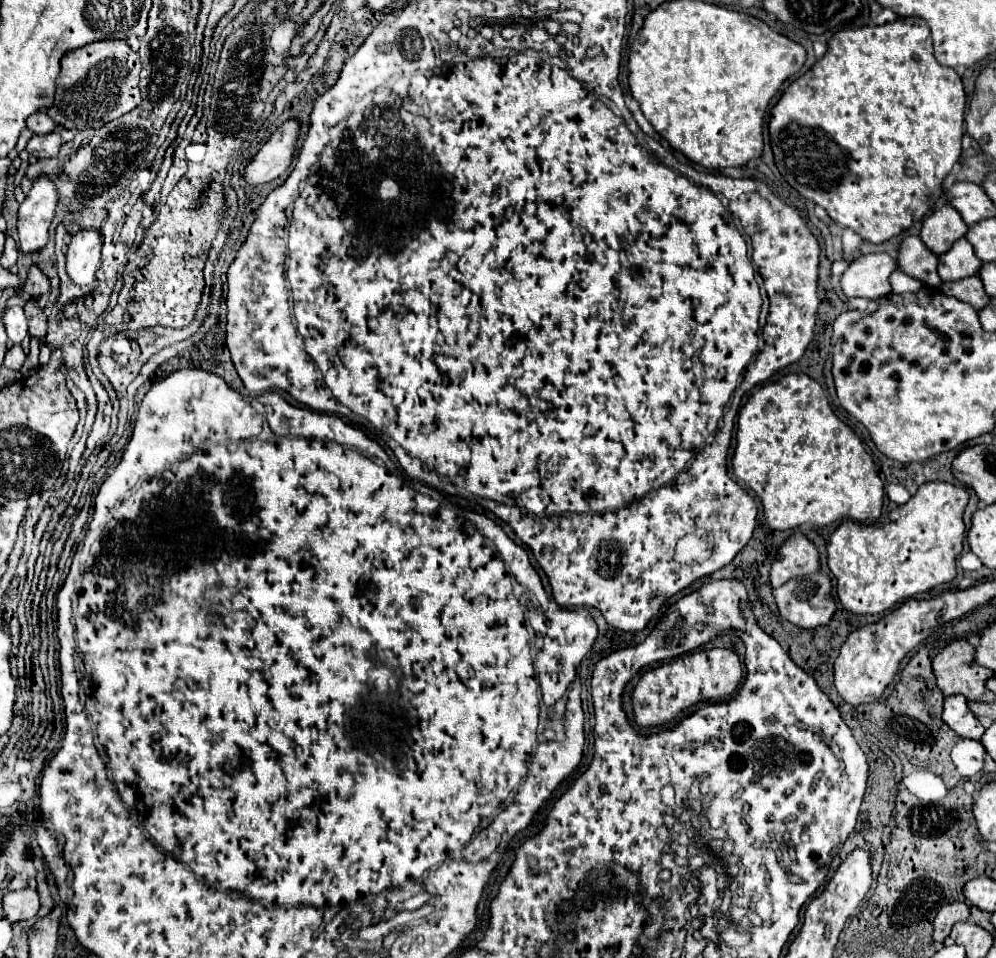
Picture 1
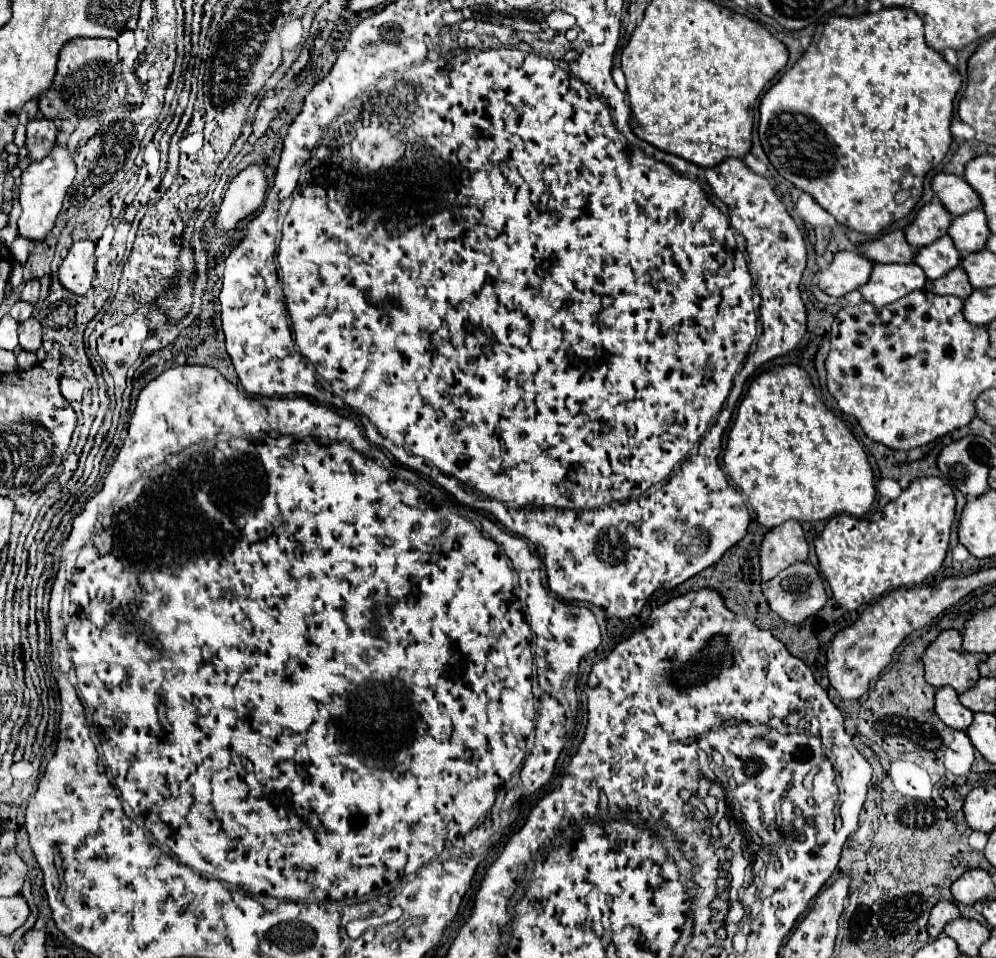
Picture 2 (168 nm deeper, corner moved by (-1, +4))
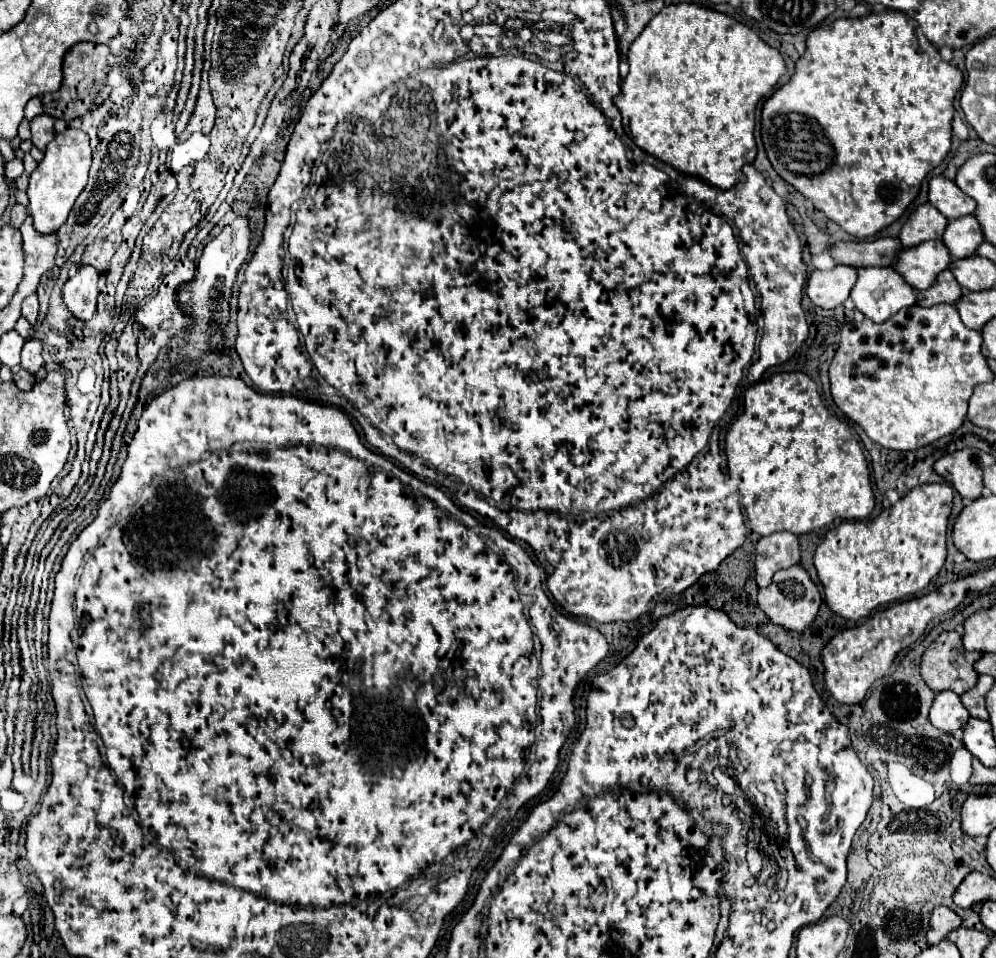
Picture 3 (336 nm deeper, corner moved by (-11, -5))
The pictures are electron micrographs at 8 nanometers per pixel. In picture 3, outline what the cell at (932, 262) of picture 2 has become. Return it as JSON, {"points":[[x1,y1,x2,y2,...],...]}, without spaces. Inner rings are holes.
{"points":[[928,240,914,248,902,248,896,258,892,270,896,270,914,290,932,286,936,272,946,270,950,264,950,254,942,240]]}

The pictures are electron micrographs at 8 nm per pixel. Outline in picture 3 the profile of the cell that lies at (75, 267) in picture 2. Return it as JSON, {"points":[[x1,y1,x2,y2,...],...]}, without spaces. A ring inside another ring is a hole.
{"points":[[80,266,76,276,72,276,62,286,62,300,76,320,88,322,96,312,98,296,98,272,92,266]]}

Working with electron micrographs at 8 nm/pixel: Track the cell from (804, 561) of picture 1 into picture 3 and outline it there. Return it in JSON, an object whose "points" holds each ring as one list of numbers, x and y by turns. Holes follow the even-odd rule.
{"points":[[776,532,776,534,764,536,756,542,754,550,756,550,754,580,760,588,764,588,772,582,774,572,778,572,782,568,790,568,800,562,798,538,790,532]]}

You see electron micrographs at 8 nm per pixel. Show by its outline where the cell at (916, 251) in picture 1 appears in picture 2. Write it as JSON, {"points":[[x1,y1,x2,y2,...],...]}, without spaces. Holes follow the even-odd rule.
{"points":[[892,231,864,245,866,257,878,263,914,263,916,251,908,245,904,231]]}

